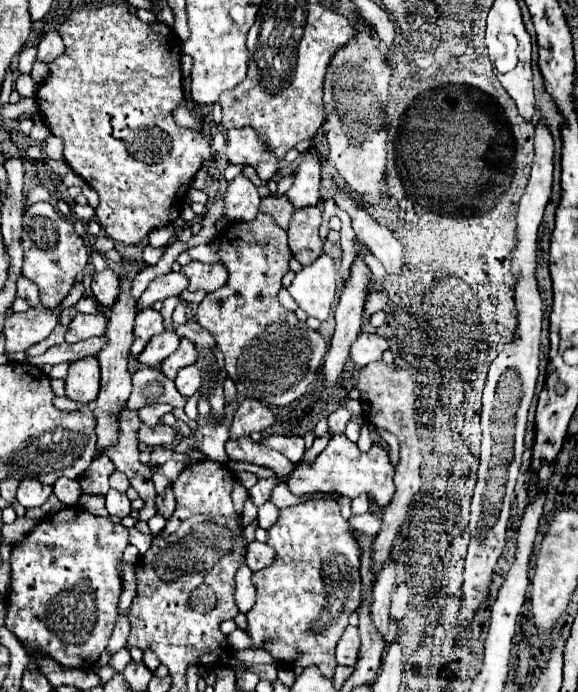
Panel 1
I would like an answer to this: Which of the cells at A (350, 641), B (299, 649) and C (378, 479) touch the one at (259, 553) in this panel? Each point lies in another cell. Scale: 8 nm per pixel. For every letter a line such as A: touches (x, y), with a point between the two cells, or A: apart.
A: apart
B: touches (272, 562)
C: apart

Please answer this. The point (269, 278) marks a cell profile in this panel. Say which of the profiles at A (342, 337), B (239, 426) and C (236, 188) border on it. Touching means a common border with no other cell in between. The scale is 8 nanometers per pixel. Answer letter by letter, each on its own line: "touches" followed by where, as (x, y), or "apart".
A: touches (323, 358)
B: touches (257, 400)
C: touches (252, 220)

